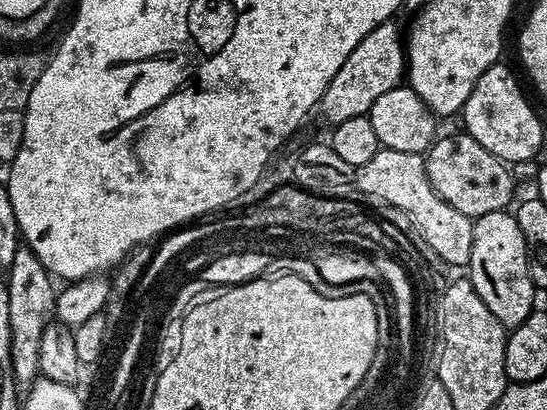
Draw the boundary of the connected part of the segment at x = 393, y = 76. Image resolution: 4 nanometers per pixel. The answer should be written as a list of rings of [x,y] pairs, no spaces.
[[[391,20],[372,28],[356,48],[352,48],[352,56],[340,64],[340,72],[328,84],[320,103],[320,114],[331,127],[344,124],[344,120],[352,120],[352,116],[369,115],[372,104],[384,96],[384,92],[392,92],[392,88],[403,85],[406,73],[406,47],[404,30]]]

